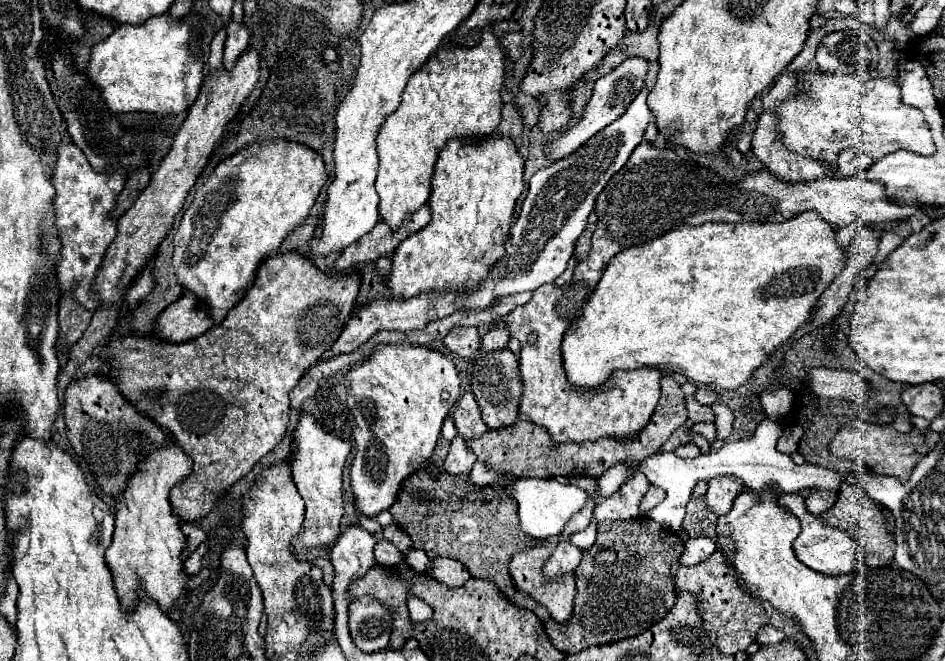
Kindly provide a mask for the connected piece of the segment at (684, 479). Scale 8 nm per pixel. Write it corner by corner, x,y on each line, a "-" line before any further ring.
764,419
752,437
740,439
740,441
730,441
730,443
722,445
716,452
700,454
694,459
680,459
674,453
654,453
652,457
644,459
640,463
640,471
648,477
648,481
652,485
662,487
668,493
666,499
649,511
646,517
664,525
664,529
678,531
682,525
682,519
686,513
686,503
690,499
694,485
700,479
708,481
718,475
734,475
734,477
742,479
746,483
746,487
756,489
756,491
776,485
780,493
796,493
800,489
814,489
814,487
838,491
840,483
844,479
850,479
850,477
844,477
844,475
834,473
824,467
816,467
816,465
808,465
808,463
796,465
788,455
784,455
776,449
776,441
780,435
782,435
782,427
772,419

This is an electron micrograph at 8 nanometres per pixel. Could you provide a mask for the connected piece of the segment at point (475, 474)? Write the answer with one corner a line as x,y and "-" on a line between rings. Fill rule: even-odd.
480,461
474,463
472,471
468,473
468,481
472,481
474,485
490,485
492,481
506,481
506,483
512,483
516,481
514,477
506,477
506,475
500,475
500,473
494,473
494,471
488,471
486,465
482,465

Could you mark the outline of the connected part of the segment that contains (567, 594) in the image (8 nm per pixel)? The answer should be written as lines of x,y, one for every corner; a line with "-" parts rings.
558,537
536,539
536,545
532,549
524,549
524,551
520,551
520,553
516,553
512,557
512,561
510,561
510,575
516,581
516,587
520,591
524,591
530,597
534,597
536,601
540,601
548,609
548,613
552,615
552,619
558,621
558,623
562,623
562,621
568,621
570,615
572,615
572,601
574,601
576,587
574,587
574,575
572,573
566,573
566,575
562,575
556,581
550,581
542,573
542,567
550,559
550,555
554,553
556,545
558,545

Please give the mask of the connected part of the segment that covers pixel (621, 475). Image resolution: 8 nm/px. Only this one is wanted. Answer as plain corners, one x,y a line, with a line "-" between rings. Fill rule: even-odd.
618,463
618,465
610,467
602,477
596,479
596,481
598,481
598,499
596,499
596,503
598,503
600,499
610,497
612,493
616,493
616,491
620,489
620,485
622,485
630,475
634,475
634,473
632,473
624,463

